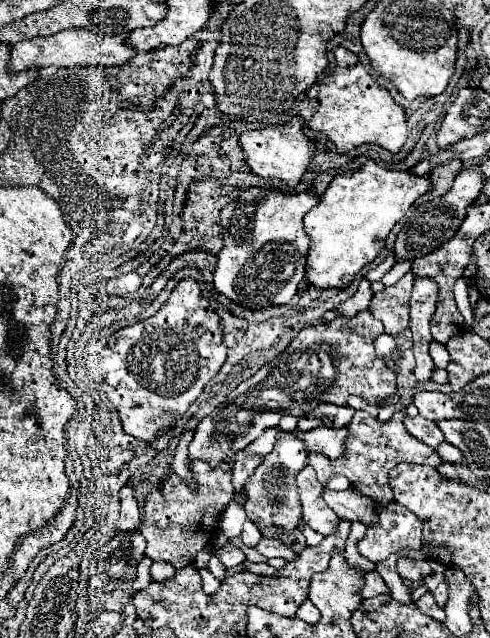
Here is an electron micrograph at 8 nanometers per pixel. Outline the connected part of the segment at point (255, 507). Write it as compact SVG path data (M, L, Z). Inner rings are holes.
M278 432L274 450L268 456L264 456L264 462L244 484L248 496L244 510L248 520L252 520L260 528L260 532L264 532L270 526L276 526L282 530L282 534L290 534L300 526L302 512L294 478L306 464L308 464L308 450L304 448L304 442L294 432Z

